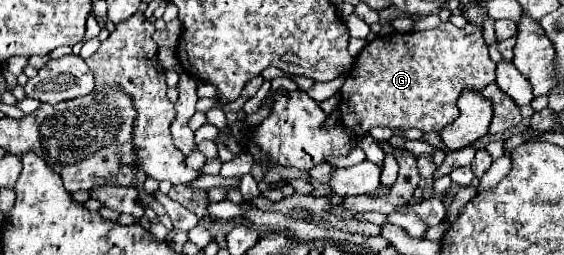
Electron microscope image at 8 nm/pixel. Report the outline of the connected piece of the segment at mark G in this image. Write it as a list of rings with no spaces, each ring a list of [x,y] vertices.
[[[444,22],[438,28],[424,32],[408,32],[408,34],[386,34],[378,36],[374,42],[368,42],[364,50],[354,60],[354,66],[344,80],[342,100],[340,100],[340,116],[342,124],[352,130],[358,138],[364,136],[372,126],[388,126],[388,128],[420,128],[424,132],[440,132],[444,126],[458,118],[456,100],[464,88],[480,90],[486,84],[494,82],[496,64],[490,60],[488,44],[484,42],[482,26],[466,24],[466,28],[456,28],[452,22]]]

